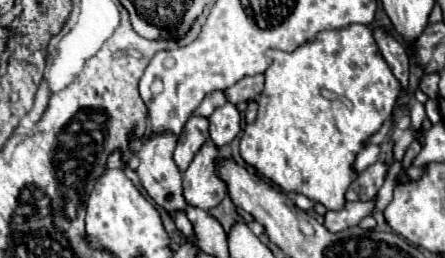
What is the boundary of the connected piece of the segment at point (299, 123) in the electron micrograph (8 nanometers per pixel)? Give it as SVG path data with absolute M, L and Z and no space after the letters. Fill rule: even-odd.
M350 25L334 33L322 33L318 41L302 45L302 49L296 49L294 53L274 53L274 65L270 65L264 75L266 87L260 93L260 99L256 99L256 121L244 127L244 135L240 139L242 159L286 193L296 191L314 199L316 203L322 203L326 209L342 209L346 205L344 193L356 177L352 163L358 151L364 147L364 141L374 135L390 117L400 95L400 83L378 53L370 27ZM324 87L334 93L332 99L322 97L320 91Z

